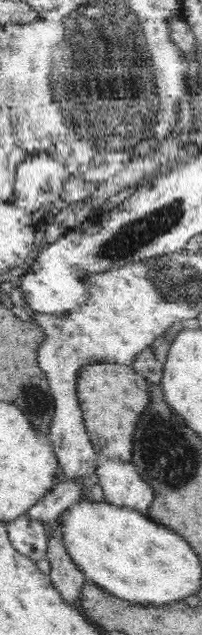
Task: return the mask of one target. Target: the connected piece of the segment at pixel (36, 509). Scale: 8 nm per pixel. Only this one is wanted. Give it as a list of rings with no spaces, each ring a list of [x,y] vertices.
[[[62,478],[46,495],[43,495],[44,499],[40,499],[28,511],[27,517],[42,522],[56,522],[70,507],[79,502],[78,491],[78,482]]]

